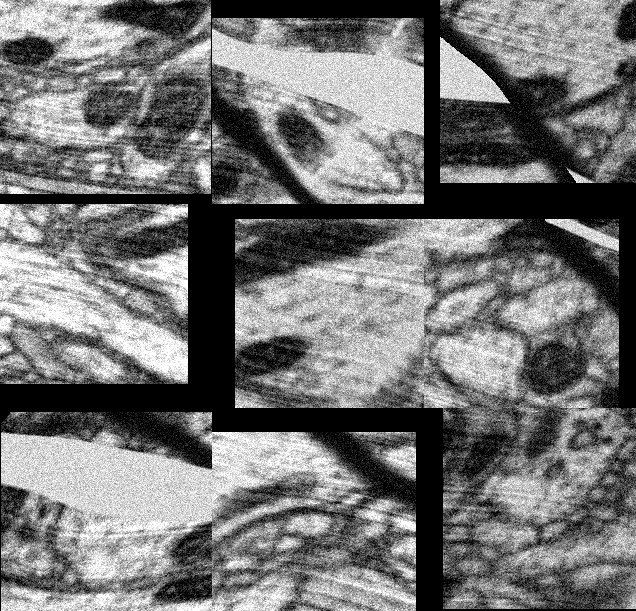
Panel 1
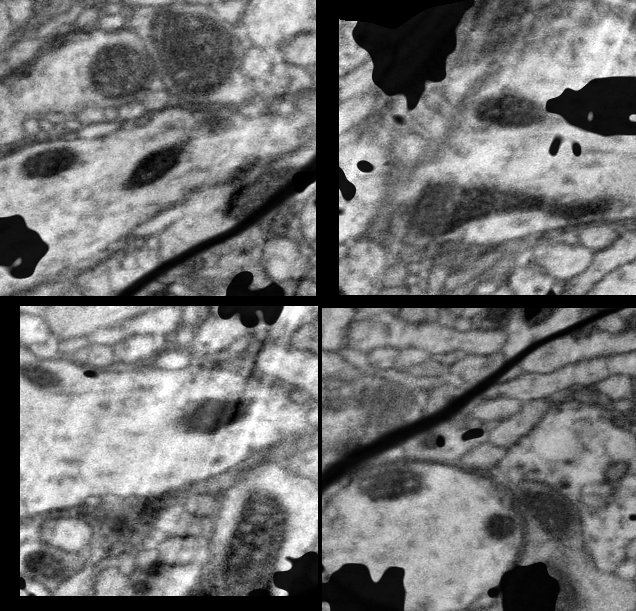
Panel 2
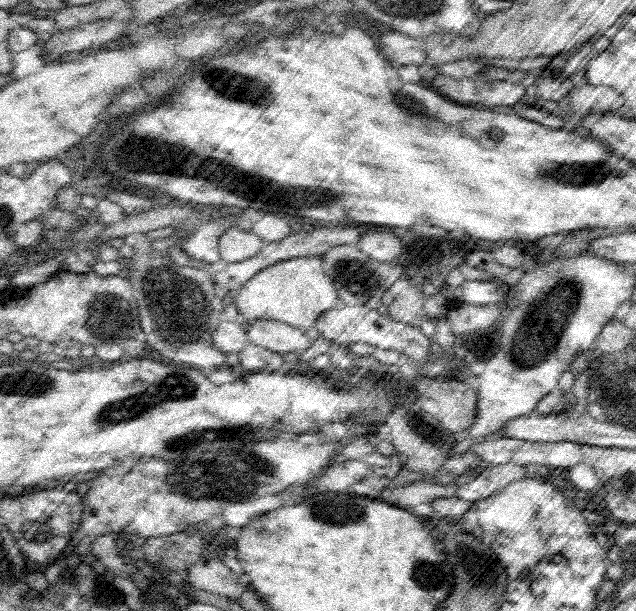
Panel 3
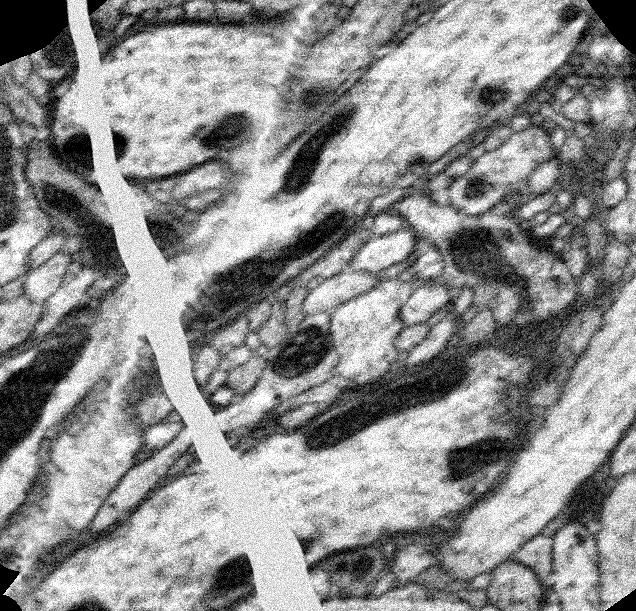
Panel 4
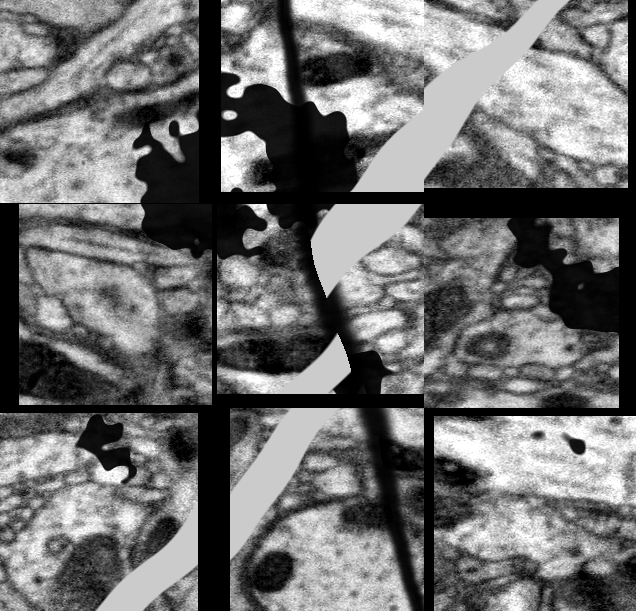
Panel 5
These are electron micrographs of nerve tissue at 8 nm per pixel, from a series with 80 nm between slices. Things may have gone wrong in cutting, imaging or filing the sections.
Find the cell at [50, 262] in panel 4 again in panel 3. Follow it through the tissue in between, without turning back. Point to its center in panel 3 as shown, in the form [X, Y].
[497, 477]

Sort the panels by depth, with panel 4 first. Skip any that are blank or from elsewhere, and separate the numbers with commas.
4, 5, 1, 3, 2

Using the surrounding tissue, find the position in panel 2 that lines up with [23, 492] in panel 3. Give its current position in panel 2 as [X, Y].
[94, 266]

